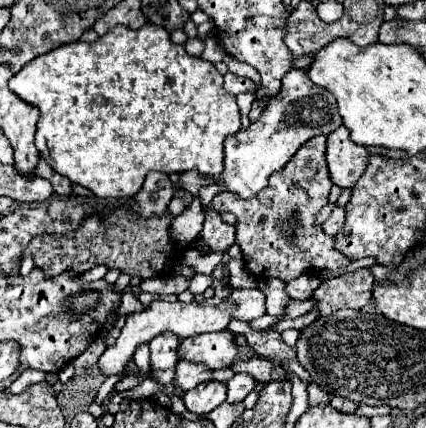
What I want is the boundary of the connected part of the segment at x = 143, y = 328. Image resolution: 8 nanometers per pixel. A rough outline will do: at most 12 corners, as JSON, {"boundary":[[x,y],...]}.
{"boundary":[[233,289],[201,303],[151,301],[131,313],[99,357],[121,373],[141,343],[223,331],[265,313],[261,289]]}

